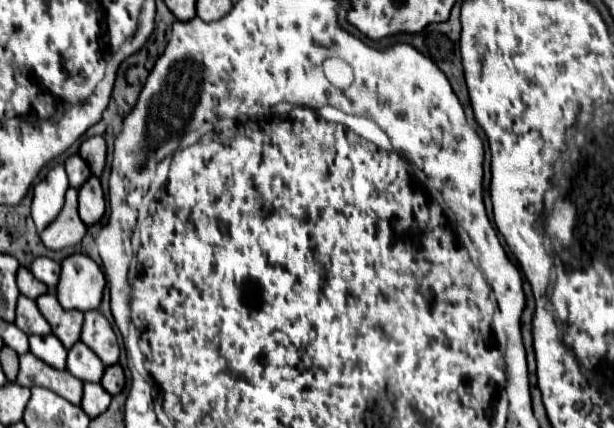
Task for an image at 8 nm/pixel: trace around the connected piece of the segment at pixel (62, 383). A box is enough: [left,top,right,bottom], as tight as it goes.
[16,352,84,404]

